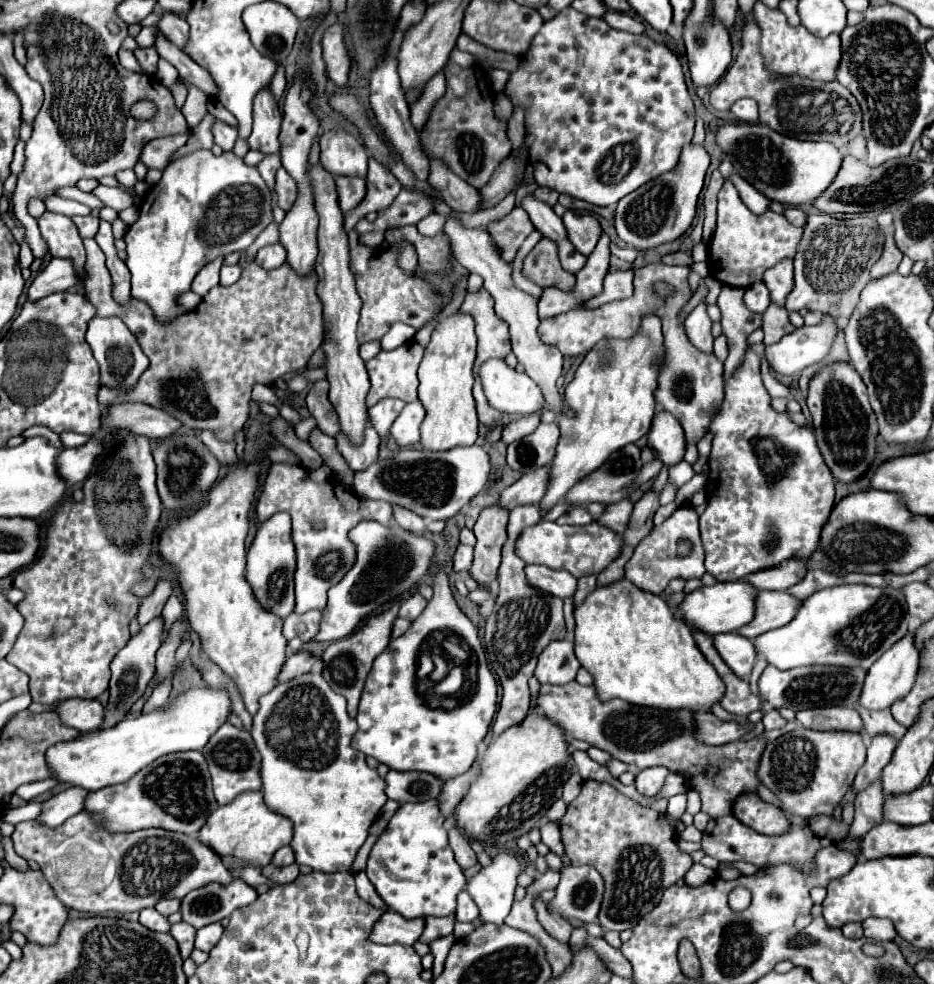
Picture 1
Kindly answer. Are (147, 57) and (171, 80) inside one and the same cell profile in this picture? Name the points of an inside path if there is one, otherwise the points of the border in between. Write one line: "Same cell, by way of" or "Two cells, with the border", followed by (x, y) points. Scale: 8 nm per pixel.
Two cells, with the border (154, 77), (158, 70), (158, 61), (161, 58)

